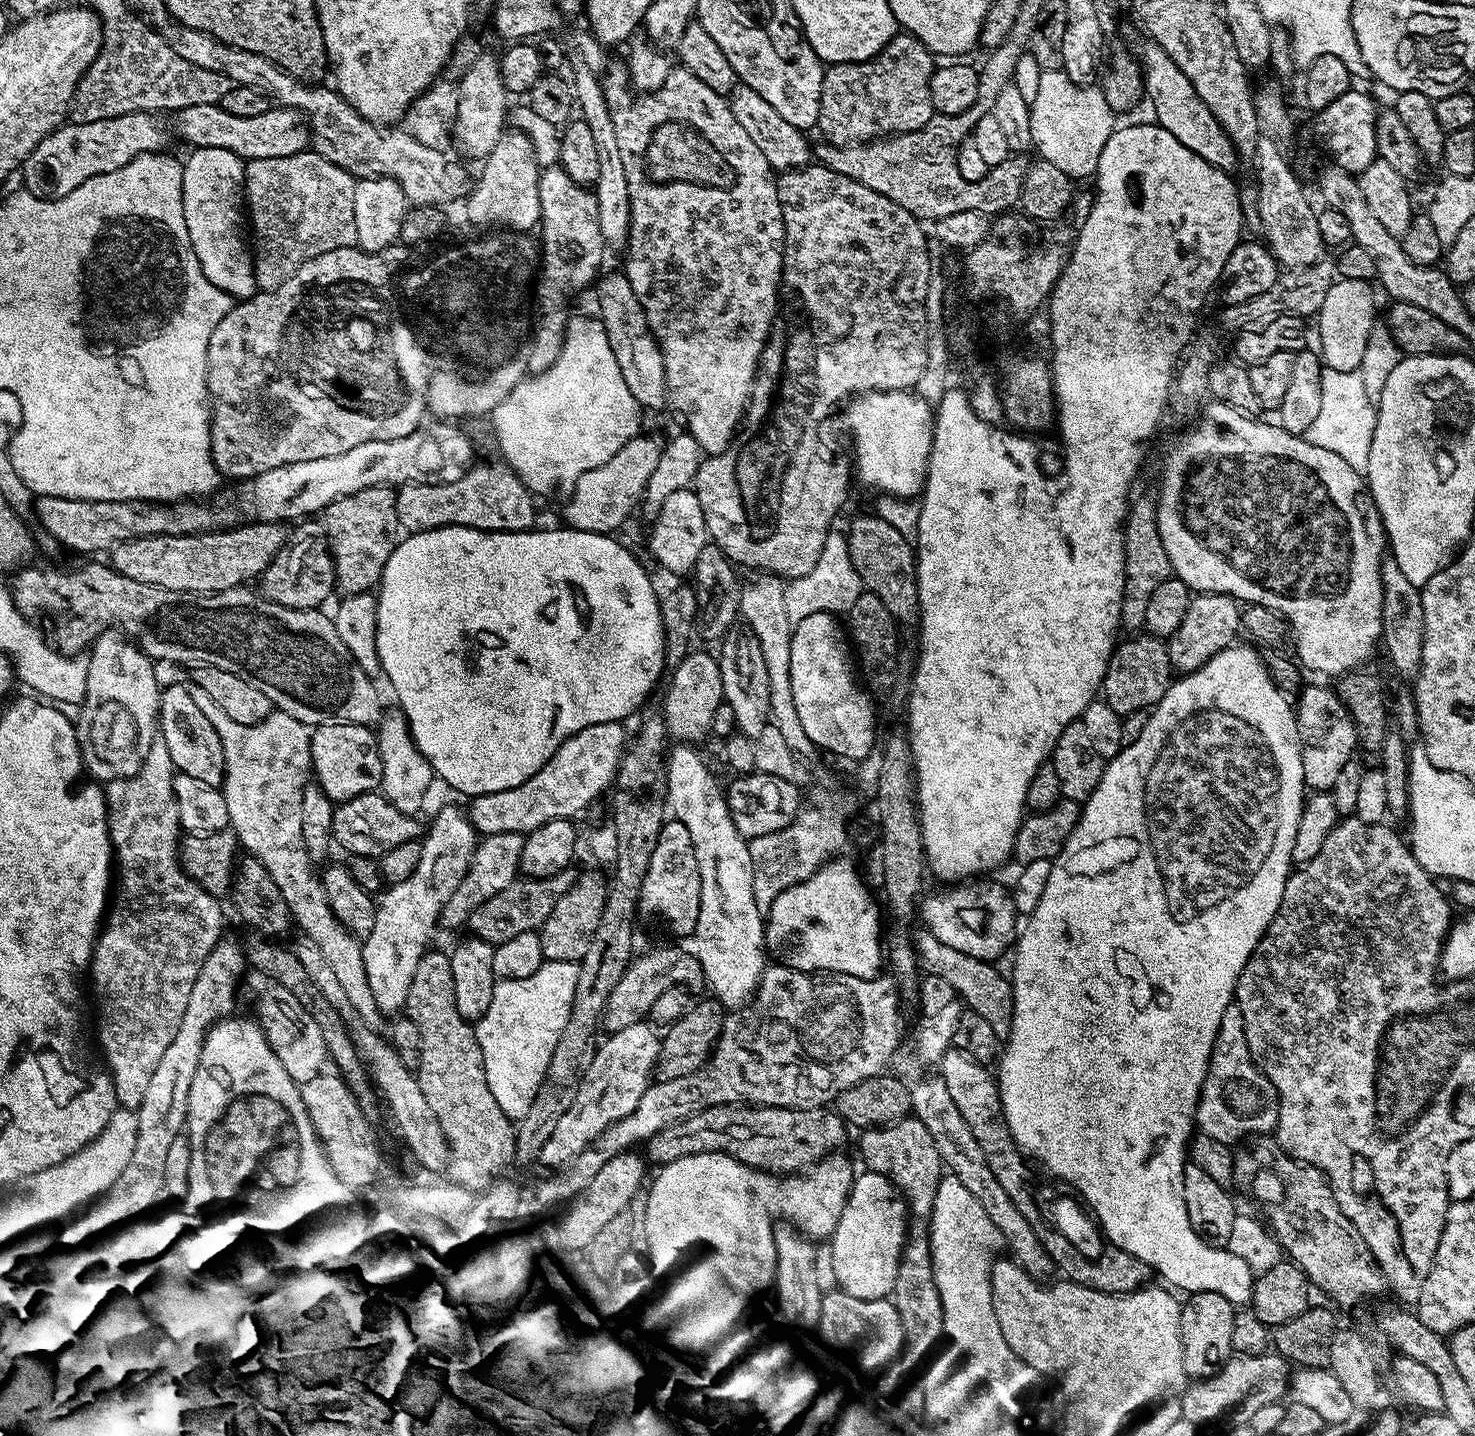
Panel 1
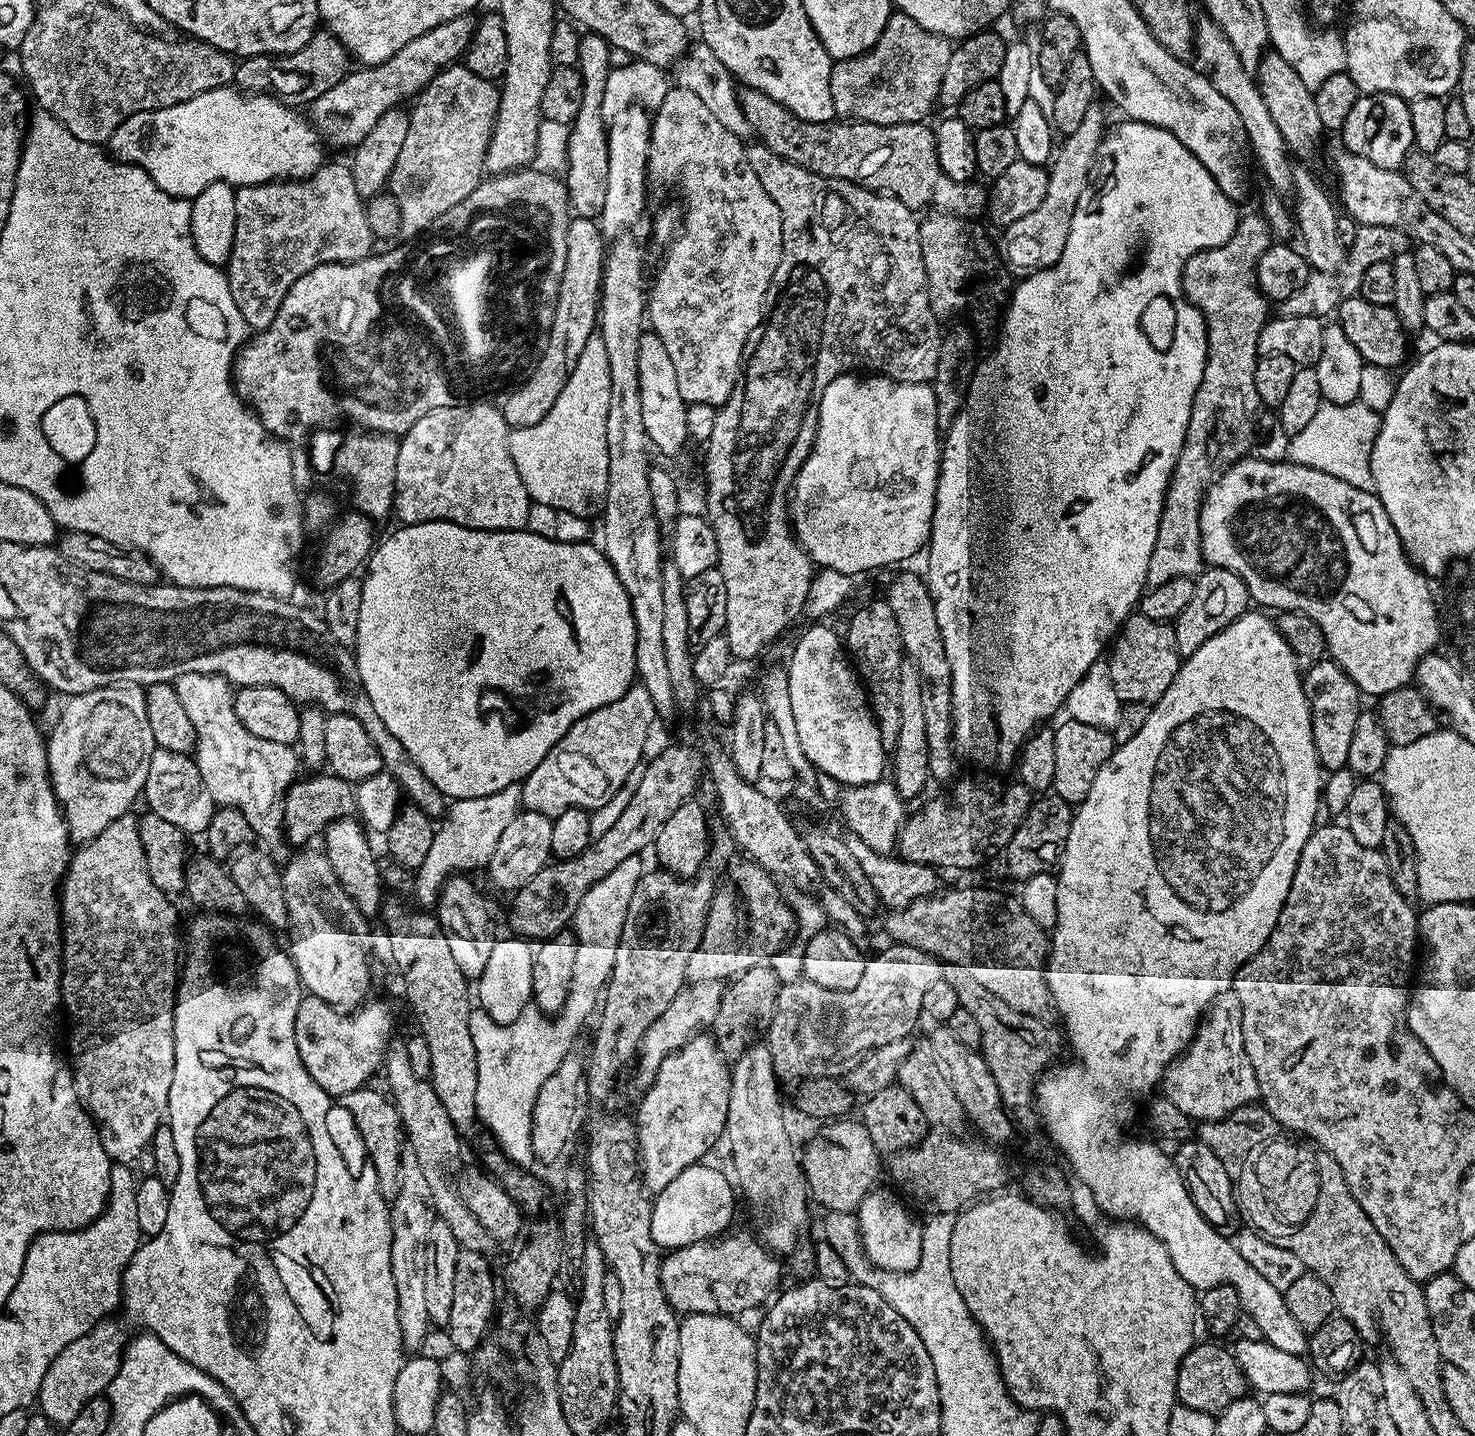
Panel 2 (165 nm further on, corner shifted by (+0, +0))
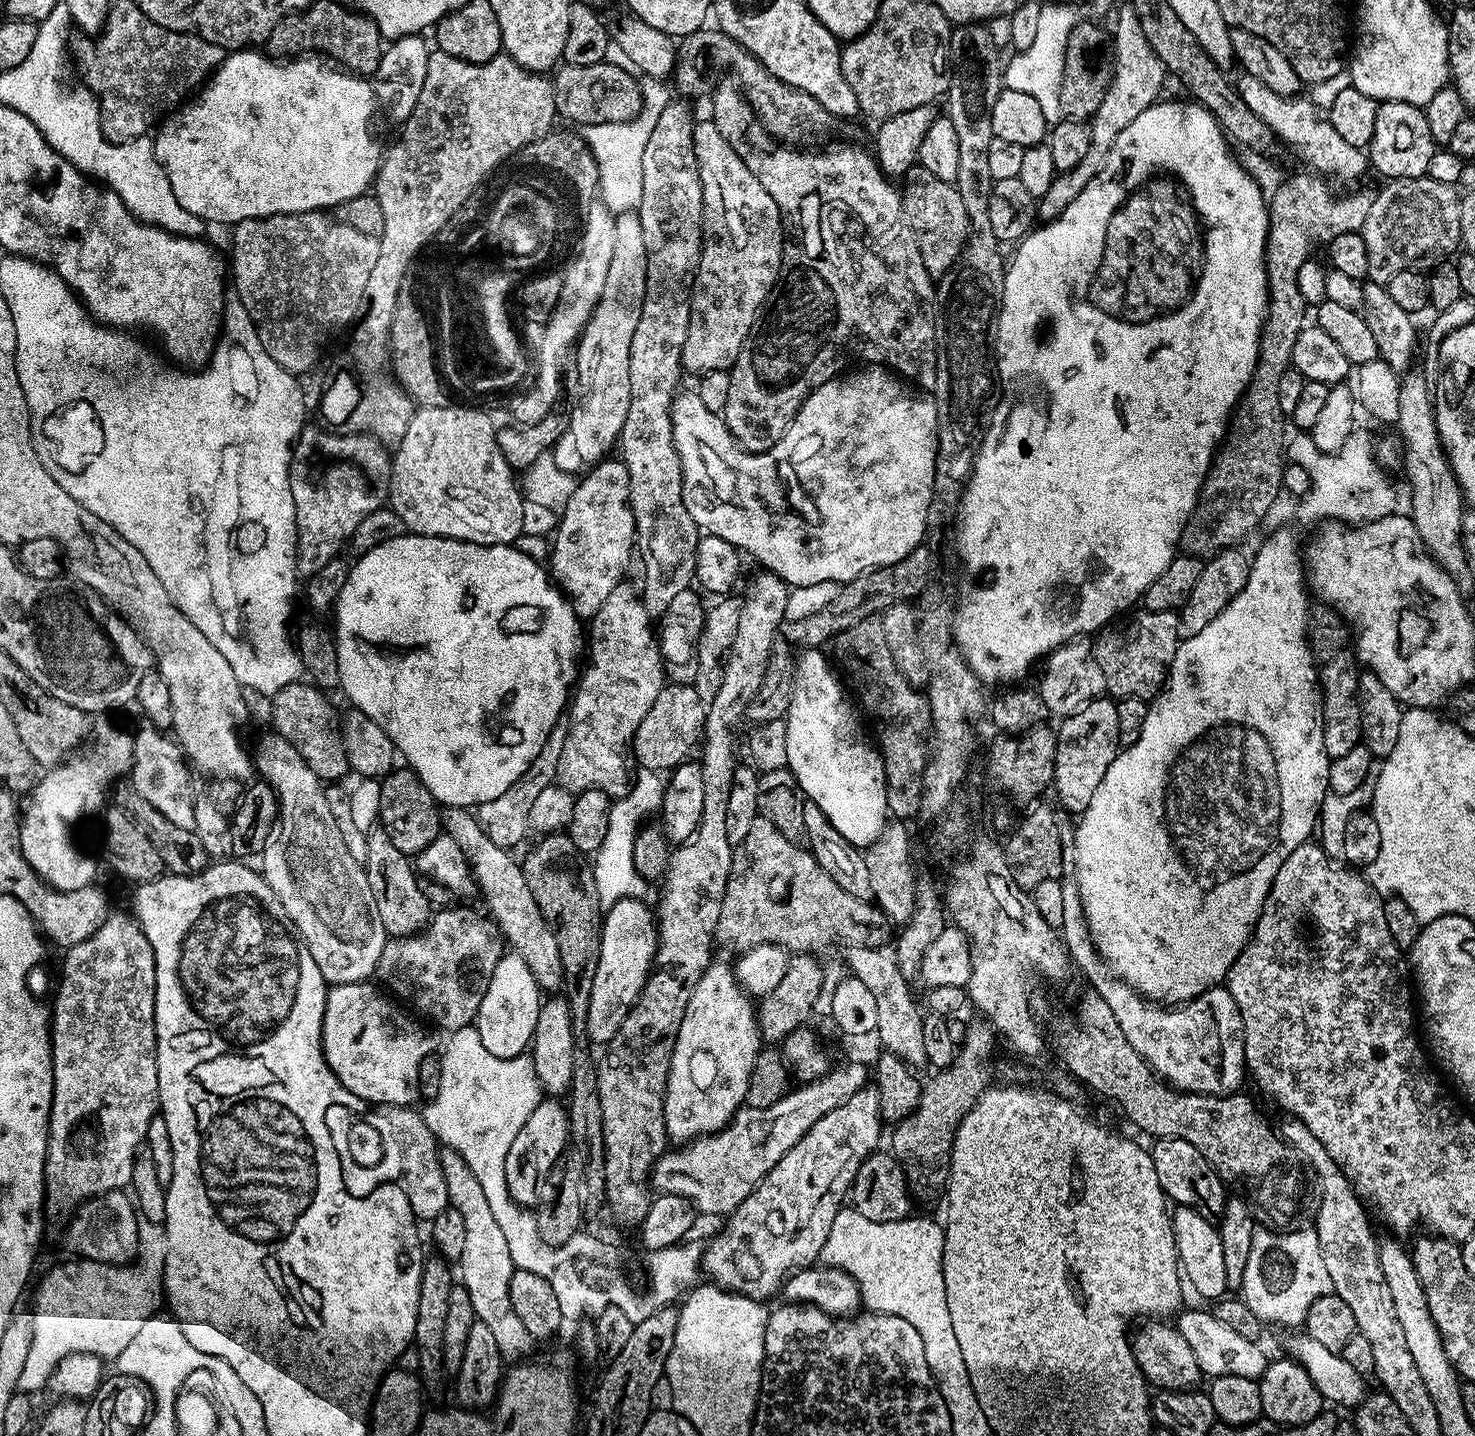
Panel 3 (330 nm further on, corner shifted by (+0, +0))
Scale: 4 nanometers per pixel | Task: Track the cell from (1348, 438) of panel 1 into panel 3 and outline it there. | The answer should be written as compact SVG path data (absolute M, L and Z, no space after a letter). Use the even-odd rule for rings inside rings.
M1353 429L1337 453L1319 451L1307 433L1295 434L1285 445L1285 457L1289 463L1302 466L1312 482L1310 490L1295 503L1294 516L1300 523L1315 525L1327 520L1344 524L1372 523L1399 511L1398 494L1378 466L1372 438L1366 431Z

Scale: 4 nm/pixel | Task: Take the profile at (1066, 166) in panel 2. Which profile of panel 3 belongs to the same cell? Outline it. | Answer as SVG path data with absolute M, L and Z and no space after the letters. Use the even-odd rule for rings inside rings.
M1124 6L1116 16L1116 29L1110 32L1110 51L1112 77L1101 105L1090 121L1092 130L1090 150L1086 150L1086 156L1082 158L1082 162L1078 162L1078 166L1074 166L1074 170L1059 173L1050 182L1050 190L1046 190L1046 194L1039 196L1038 216L1041 221L1057 220L1062 210L1066 210L1066 206L1070 206L1070 202L1074 202L1074 198L1082 194L1088 181L1098 174L1118 134L1122 134L1122 130L1126 130L1126 126L1130 126L1130 122L1134 122L1134 118L1138 118L1142 110L1157 103L1159 96L1156 95L1164 88L1164 76L1166 77L1164 63L1158 58L1158 54L1154 54L1154 50L1150 50L1150 42L1146 42L1146 34L1142 34L1142 26L1130 6Z

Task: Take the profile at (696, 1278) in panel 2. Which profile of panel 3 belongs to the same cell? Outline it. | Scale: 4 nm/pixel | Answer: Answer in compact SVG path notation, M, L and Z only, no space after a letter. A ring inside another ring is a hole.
M865 1086L842 1106L830 1110L797 1142L762 1179L743 1202L727 1217L724 1229L702 1248L702 1272L713 1285L745 1296L748 1299L768 1302L772 1295L779 1293L793 1269L799 1270L815 1265L820 1260L820 1250L826 1242L826 1234L840 1213L846 1197L860 1169L860 1164L877 1151L880 1140L880 1107L875 1087Z

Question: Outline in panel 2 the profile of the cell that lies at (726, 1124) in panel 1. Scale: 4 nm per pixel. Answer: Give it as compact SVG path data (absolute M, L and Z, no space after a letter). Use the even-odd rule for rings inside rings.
M841 1118L825 1123L820 1132L802 1148L804 1183L809 1197L824 1207L825 1213L851 1212L860 1207L862 1198L877 1187L876 1180L882 1176L882 1154L870 1142L866 1126L859 1119ZM881 1160L881 1164L880 1164Z

